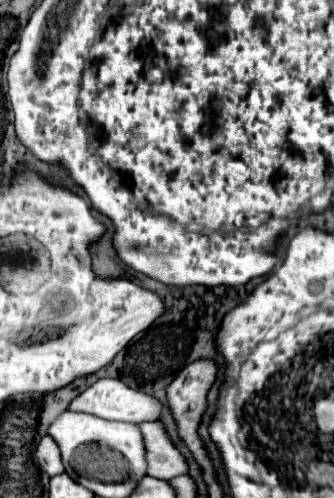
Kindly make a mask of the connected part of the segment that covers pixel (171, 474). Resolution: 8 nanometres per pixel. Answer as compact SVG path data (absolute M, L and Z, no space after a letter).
M144 422L140 428L148 444L148 476L172 480L176 476L188 474L188 462L174 446L162 422Z

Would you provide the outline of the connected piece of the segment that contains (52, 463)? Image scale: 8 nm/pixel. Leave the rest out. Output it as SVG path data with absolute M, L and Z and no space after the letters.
M44 436L44 440L40 440L34 458L38 462L38 466L42 468L42 472L56 476L64 472L64 460L62 460L62 452L60 446L56 444L56 440L52 436Z

